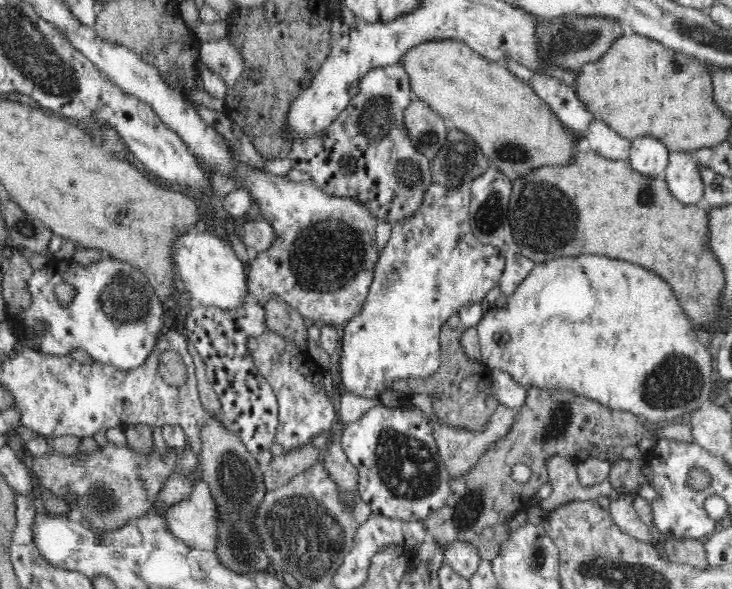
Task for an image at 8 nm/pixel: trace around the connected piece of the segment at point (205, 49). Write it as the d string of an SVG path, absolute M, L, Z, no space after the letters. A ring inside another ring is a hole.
M228 39L209 41L199 46L202 63L209 71L220 76L228 90L245 72L245 60Z

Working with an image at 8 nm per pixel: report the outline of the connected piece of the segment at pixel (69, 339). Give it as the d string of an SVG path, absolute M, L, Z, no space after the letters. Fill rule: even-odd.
M66 254L58 255L56 259L49 259L45 268L33 272L26 289L33 302L31 307L14 311L16 316L8 321L14 326L16 338L27 338L29 334L35 336L38 340L36 349L42 355L70 356L73 351L84 350L96 361L124 371L132 370L142 366L150 356L156 345L156 338L164 326L165 310L146 275L129 262L115 260L106 254L90 264L78 264ZM64 282L75 289L70 306L60 306L54 297L54 288Z

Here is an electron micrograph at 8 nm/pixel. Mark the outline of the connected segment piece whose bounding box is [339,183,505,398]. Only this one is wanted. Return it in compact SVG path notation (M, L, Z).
M431 183L423 196L421 207L415 212L414 216L412 218L402 218L401 221L392 226L390 240L388 240L384 252L380 254L380 260L377 260L375 264L375 273L365 298L364 310L357 317L350 318L346 323L346 328L344 328L344 340L342 340L339 361L340 378L342 378L342 384L346 386L346 390L359 394L359 396L370 398L370 396L378 396L384 390L384 384L388 380L402 380L402 378L407 378L409 381L422 380L434 375L434 372L438 370L438 366L442 366L441 346L439 343L440 326L443 326L452 315L457 314L458 310L462 309L462 306L484 302L484 297L488 294L488 290L492 290L498 284L498 280L502 276L502 270L504 270L505 256L500 248L481 243L474 236L469 225L469 204L470 185L446 189L442 185Z

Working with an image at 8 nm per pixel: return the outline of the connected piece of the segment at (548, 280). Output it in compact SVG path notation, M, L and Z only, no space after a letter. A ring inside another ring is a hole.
M582 256L582 258L552 258L550 261L535 263L528 276L520 282L512 296L507 297L507 302L502 308L487 308L482 320L476 325L481 348L481 362L490 369L502 370L512 376L518 385L526 390L538 386L540 389L566 389L578 395L592 399L616 411L632 413L643 418L646 426L655 427L665 423L685 420L688 414L698 410L708 402L713 392L716 373L712 370L713 358L710 357L708 348L698 341L694 333L693 321L684 314L681 304L676 302L670 286L650 270L636 266L636 263L612 260L606 256Z

